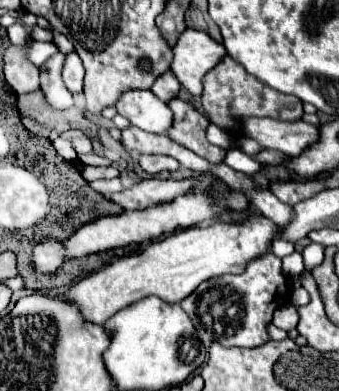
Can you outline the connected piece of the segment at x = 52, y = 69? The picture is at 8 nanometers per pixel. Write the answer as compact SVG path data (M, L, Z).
M58 52L40 68L40 88L46 94L46 102L58 110L66 110L74 106L74 96L64 86L64 80L62 80L64 60L66 56Z

